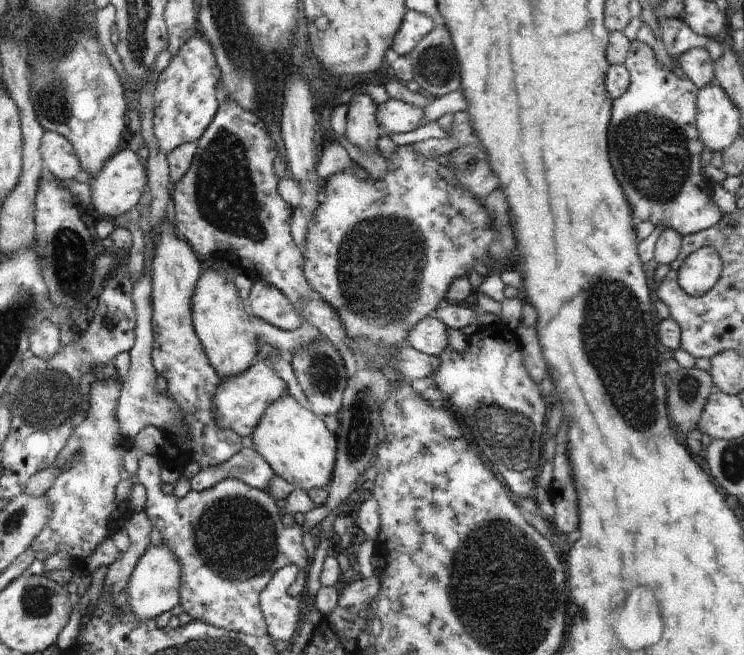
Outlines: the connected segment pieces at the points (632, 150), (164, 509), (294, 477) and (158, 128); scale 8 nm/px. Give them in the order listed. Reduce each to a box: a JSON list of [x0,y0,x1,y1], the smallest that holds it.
[[608,39,724,238],[136,455,311,637],[250,394,336,491],[153,32,221,154]]

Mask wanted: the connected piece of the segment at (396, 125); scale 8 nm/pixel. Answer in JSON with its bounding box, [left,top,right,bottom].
[375,98,424,134]

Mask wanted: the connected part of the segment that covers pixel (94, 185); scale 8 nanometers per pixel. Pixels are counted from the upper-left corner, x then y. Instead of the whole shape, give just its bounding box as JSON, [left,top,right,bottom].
[88,148,148,221]

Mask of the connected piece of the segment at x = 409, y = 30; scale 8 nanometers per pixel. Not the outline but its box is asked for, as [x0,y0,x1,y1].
[391,10,436,57]

